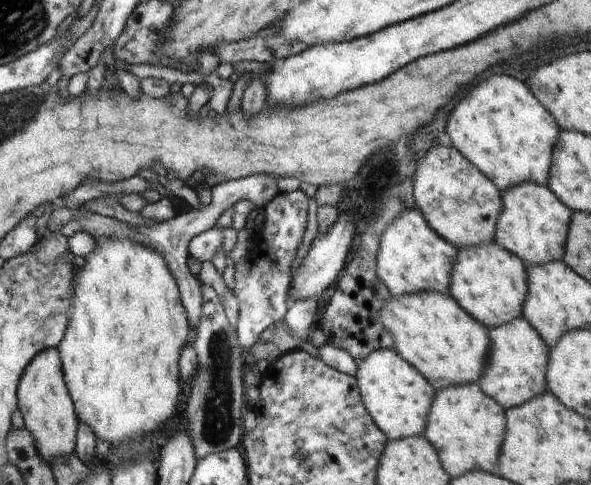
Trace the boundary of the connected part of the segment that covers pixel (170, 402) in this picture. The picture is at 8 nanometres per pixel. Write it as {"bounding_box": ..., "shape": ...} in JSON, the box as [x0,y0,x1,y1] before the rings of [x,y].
{"bounding_box":[57,237,191,445],"shape":[[[106,237],[104,243],[97,243],[96,249],[89,256],[85,257],[85,264],[81,268],[76,282],[78,285],[74,289],[70,325],[67,327],[66,335],[63,336],[62,343],[58,345],[57,349],[61,354],[66,384],[69,386],[70,396],[74,400],[79,419],[82,419],[89,425],[99,439],[105,439],[114,445],[127,443],[127,441],[131,441],[135,437],[143,437],[143,435],[155,433],[165,423],[169,423],[170,430],[172,423],[180,415],[177,404],[179,403],[179,395],[181,395],[182,389],[179,388],[180,371],[178,363],[183,348],[188,344],[187,337],[189,337],[191,327],[184,305],[181,303],[178,285],[167,267],[166,261],[160,253],[144,246],[142,243],[133,242],[129,238],[121,238],[119,240],[118,238],[111,239]]]}

